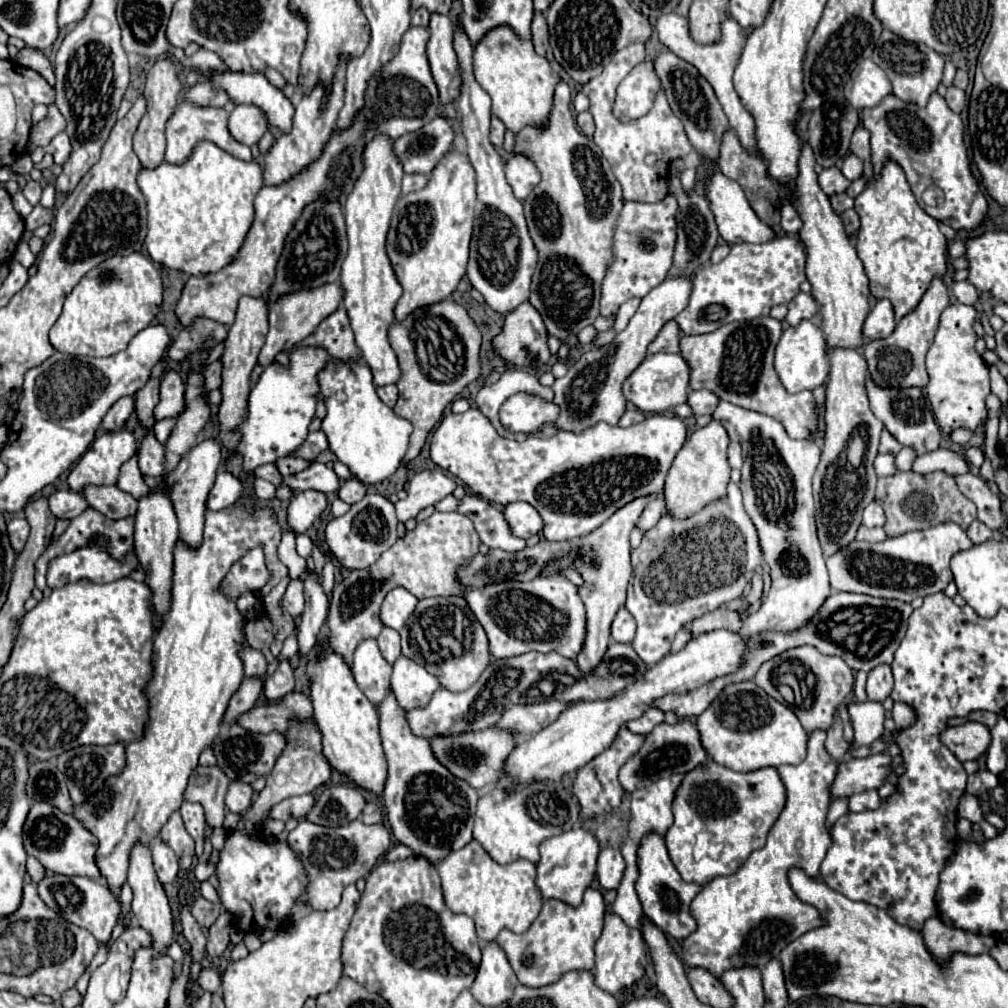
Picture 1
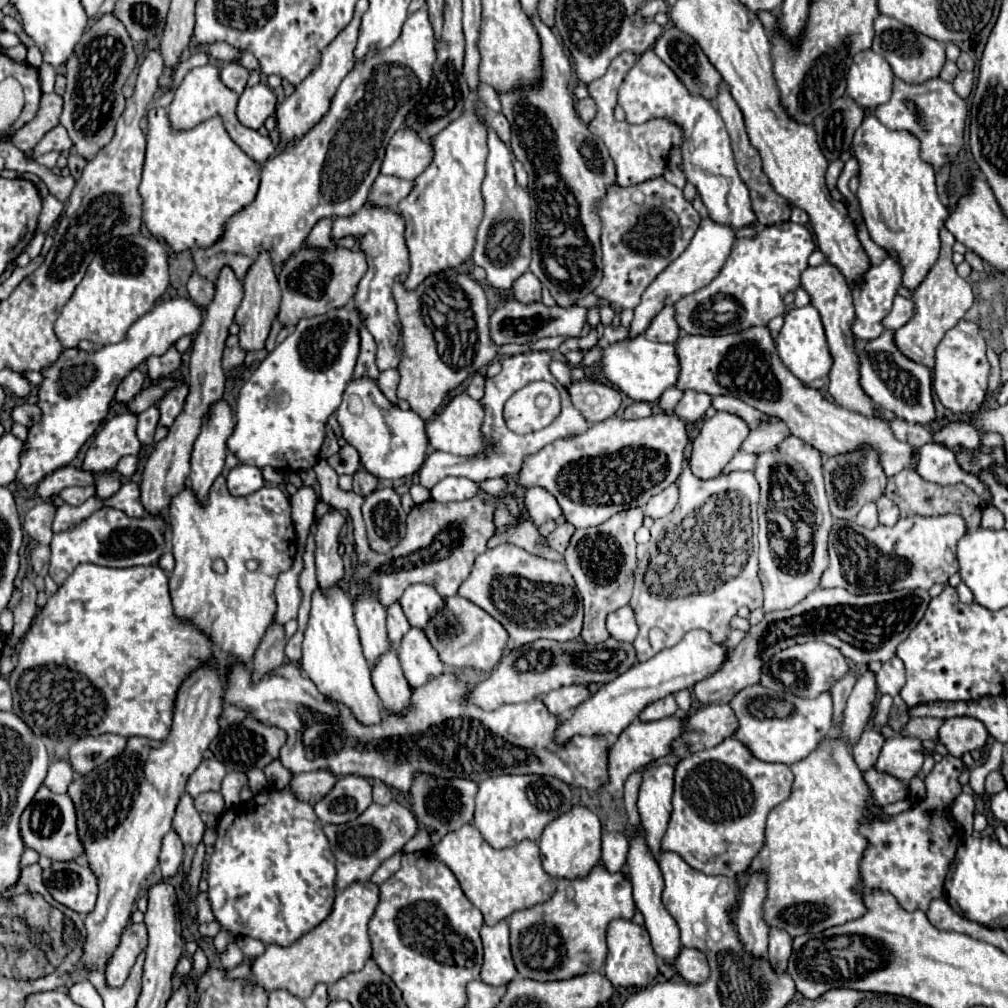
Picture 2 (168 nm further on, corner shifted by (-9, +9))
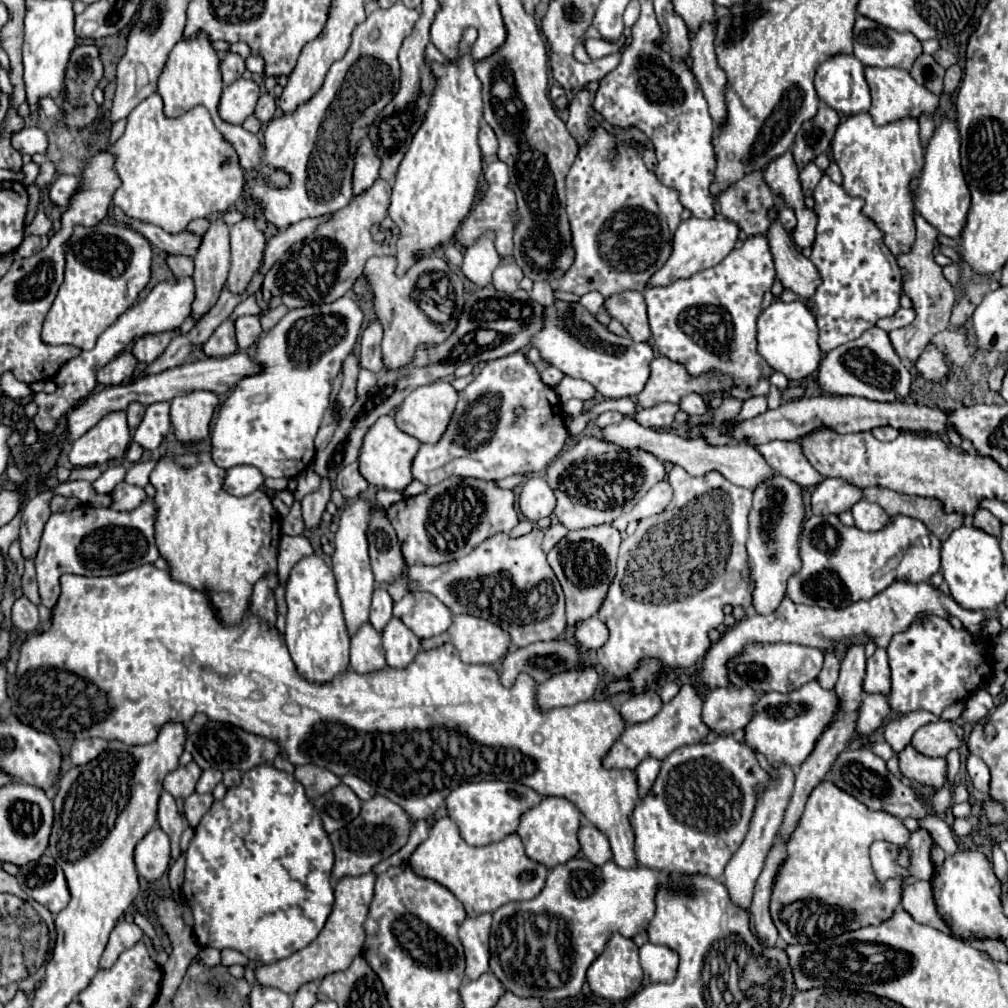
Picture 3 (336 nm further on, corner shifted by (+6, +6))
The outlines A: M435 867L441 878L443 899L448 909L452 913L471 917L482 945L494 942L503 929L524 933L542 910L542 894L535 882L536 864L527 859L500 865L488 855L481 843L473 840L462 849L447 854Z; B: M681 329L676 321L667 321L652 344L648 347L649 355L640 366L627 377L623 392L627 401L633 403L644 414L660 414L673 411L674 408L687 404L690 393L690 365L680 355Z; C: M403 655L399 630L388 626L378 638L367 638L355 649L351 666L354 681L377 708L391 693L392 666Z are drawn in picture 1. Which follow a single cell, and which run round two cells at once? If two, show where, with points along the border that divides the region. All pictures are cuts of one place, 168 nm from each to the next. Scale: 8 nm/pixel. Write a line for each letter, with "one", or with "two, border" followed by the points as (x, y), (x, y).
A: one
B: two, border (649, 354), (656, 352), (679, 354)
C: two, border (376, 638), (375, 641), (379, 652), (391, 666)

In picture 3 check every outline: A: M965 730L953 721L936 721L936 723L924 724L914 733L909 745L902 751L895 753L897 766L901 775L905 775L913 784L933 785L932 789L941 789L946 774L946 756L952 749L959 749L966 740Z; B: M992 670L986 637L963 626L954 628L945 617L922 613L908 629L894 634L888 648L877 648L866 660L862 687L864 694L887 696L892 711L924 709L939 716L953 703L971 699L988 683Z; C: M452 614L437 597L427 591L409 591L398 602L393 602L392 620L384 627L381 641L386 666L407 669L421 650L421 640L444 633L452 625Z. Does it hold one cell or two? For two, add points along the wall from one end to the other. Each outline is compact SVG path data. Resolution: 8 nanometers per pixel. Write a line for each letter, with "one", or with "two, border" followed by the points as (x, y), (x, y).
A: two, border (909, 745), (911, 744), (927, 756), (945, 758)
B: two, border (887, 648), (886, 653), (890, 670), (890, 690), (887, 695)
C: two, border (393, 618), (398, 618), (421, 639)

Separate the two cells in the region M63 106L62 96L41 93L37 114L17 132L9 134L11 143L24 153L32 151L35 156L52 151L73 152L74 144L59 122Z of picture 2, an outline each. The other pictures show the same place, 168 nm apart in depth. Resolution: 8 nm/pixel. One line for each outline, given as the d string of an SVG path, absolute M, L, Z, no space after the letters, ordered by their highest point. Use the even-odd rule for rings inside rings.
M41 93L39 109L30 122L9 134L11 143L22 152L34 151L35 145L59 122L63 111L62 96L56 93Z
M61 123L52 128L43 136L38 144L35 145L33 154L35 156L46 154L46 152L57 151L73 152L74 144L67 134L67 130L61 126Z

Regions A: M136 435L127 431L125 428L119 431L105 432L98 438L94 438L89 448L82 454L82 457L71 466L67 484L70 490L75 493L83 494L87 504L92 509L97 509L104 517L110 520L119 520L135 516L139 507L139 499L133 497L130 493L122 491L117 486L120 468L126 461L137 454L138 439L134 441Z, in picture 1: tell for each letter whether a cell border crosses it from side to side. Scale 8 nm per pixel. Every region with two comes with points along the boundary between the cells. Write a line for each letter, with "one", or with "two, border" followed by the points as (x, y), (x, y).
A: two, border (116, 486), (88, 485), (82, 491), (83, 493)

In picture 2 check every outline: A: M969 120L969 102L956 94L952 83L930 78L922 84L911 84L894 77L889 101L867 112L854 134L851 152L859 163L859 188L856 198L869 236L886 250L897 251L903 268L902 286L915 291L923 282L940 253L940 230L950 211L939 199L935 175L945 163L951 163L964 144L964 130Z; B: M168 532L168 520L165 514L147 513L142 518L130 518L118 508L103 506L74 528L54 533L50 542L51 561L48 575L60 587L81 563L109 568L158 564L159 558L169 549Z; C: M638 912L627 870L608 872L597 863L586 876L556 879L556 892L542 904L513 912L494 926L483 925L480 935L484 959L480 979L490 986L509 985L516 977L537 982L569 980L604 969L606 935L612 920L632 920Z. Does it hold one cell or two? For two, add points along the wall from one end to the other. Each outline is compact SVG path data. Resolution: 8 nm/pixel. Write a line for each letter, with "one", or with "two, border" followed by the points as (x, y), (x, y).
A: two, border (873, 112), (886, 127), (910, 131), (919, 141), (919, 155), (936, 171)
B: one
C: two, border (507, 920), (509, 948), (518, 976)

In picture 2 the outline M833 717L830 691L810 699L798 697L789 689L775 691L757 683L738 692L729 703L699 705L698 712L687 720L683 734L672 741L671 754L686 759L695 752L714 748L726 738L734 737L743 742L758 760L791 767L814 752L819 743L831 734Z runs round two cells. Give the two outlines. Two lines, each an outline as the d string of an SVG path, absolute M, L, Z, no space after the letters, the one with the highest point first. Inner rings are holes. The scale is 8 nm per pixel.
M757 683L738 692L729 705L739 722L734 738L743 742L763 762L787 764L791 767L814 752L819 743L831 734L834 726L834 706L830 691L810 699L798 697L790 693L789 689L775 691Z
M729 703L699 705L698 712L687 720L683 734L672 741L671 754L686 759L734 737L738 728L737 716Z

